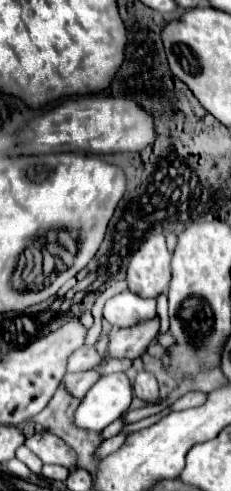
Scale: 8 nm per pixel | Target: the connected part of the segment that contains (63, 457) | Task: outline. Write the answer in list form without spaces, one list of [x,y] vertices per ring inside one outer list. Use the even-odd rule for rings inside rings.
[[[42,432],[42,434],[34,434],[32,438],[26,440],[26,446],[44,462],[44,464],[58,464],[58,466],[66,466],[70,470],[76,468],[76,452],[58,436],[50,434],[50,432]]]

